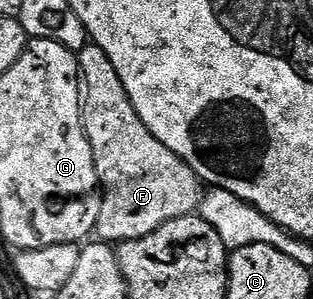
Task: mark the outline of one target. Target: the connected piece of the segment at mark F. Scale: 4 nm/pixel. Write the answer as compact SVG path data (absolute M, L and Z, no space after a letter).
M98 44L86 45L82 52L76 53L76 58L83 77L81 117L91 142L103 197L94 233L100 241L112 244L141 240L167 221L196 213L202 202L203 184L187 162L167 150L147 130L119 78L115 61L107 58Z

